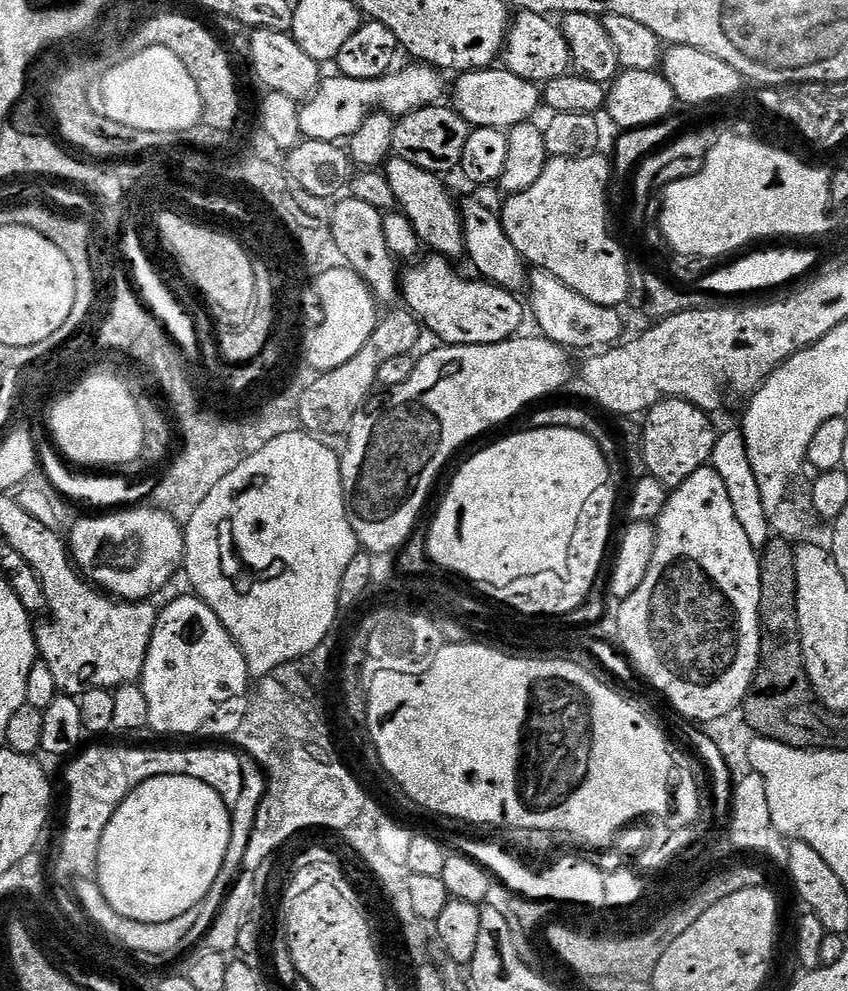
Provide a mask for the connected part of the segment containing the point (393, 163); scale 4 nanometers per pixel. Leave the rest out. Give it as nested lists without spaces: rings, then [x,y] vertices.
[[[397,155],[389,157],[382,170],[391,190],[394,191],[397,207],[414,225],[421,243],[429,251],[451,260],[462,256],[465,253],[463,220],[457,203],[453,202],[441,181],[443,179],[437,173],[422,170]]]

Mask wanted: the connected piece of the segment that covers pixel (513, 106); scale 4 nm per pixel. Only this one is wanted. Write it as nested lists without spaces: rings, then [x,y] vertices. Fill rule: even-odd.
[[[489,66],[478,68],[474,72],[461,72],[455,77],[456,93],[450,96],[451,107],[456,109],[457,114],[462,117],[472,128],[513,128],[518,124],[524,124],[533,119],[536,111],[542,108],[542,92],[531,80],[518,78],[518,74],[508,71],[503,66]]]

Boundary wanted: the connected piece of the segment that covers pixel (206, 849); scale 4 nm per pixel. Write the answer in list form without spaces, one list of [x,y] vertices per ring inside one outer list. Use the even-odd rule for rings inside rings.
[[[159,776],[150,778],[146,782],[138,785],[130,795],[124,799],[122,806],[110,818],[106,830],[102,834],[100,849],[96,855],[94,865],[94,879],[100,884],[102,894],[105,895],[106,902],[110,904],[124,918],[133,919],[135,922],[158,923],[170,922],[179,916],[187,916],[193,910],[199,909],[204,900],[210,894],[214,882],[221,876],[222,862],[226,858],[226,850],[230,846],[230,830],[232,829],[232,813],[230,811],[229,801],[224,801],[221,789],[206,786],[198,778],[189,776]]]

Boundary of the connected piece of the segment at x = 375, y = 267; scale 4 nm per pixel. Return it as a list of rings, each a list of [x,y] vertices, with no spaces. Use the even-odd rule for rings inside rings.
[[[351,194],[344,197],[345,200],[337,199],[330,208],[330,216],[332,214],[331,243],[336,243],[336,248],[340,251],[341,258],[344,259],[341,261],[360,275],[362,282],[366,282],[366,286],[377,301],[381,305],[388,303],[391,305],[393,303],[391,300],[395,296],[397,299],[398,296],[398,268],[396,272],[393,254],[386,246],[386,234],[382,234],[384,212],[354,198]]]

